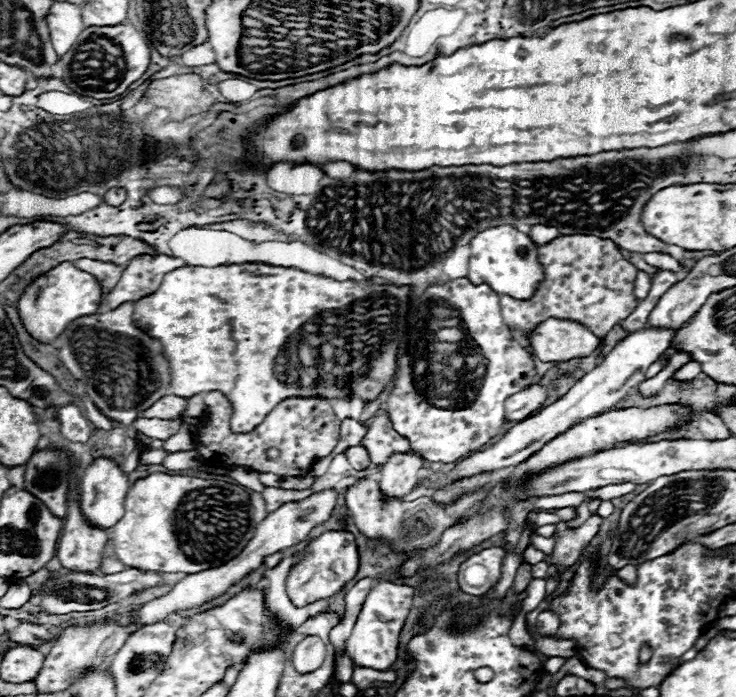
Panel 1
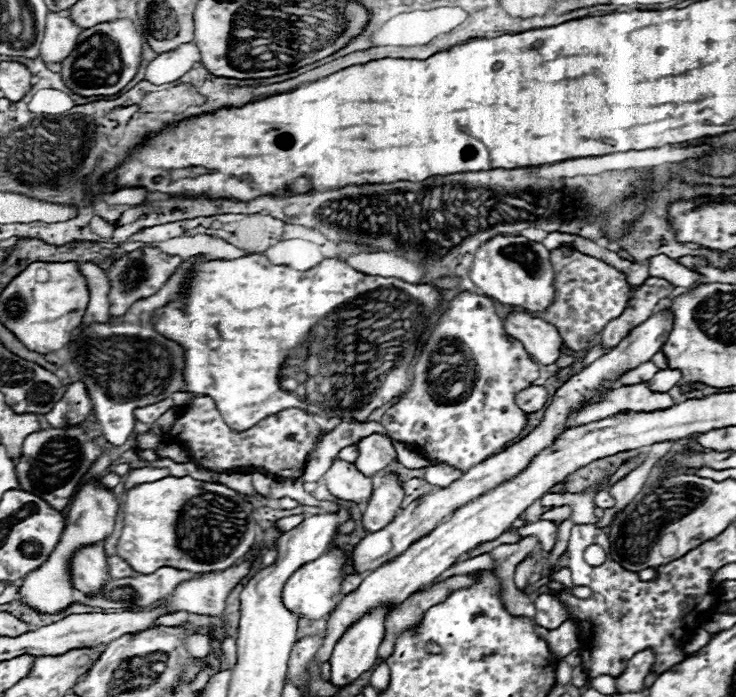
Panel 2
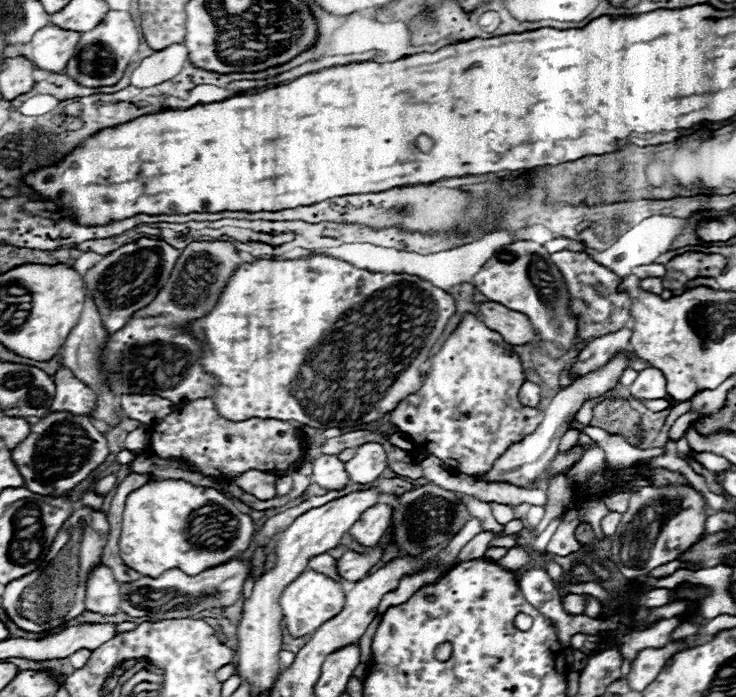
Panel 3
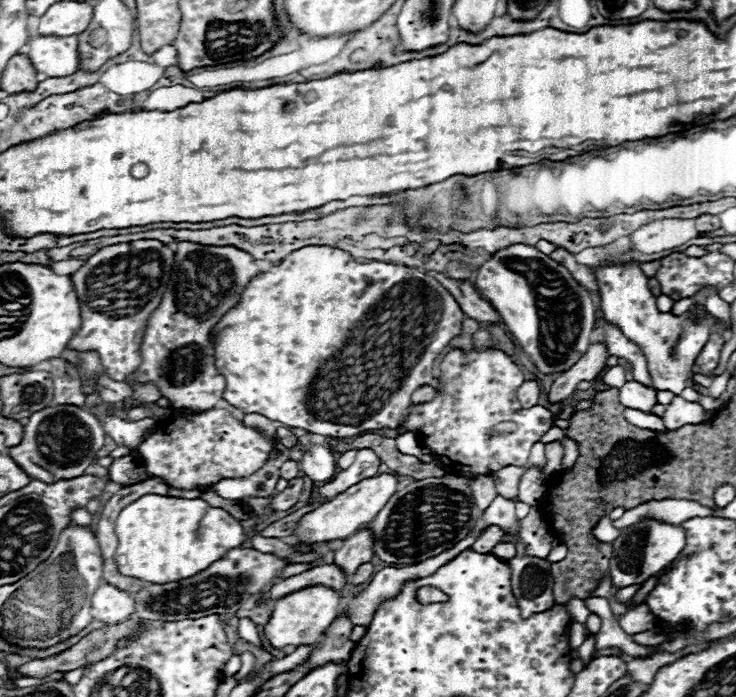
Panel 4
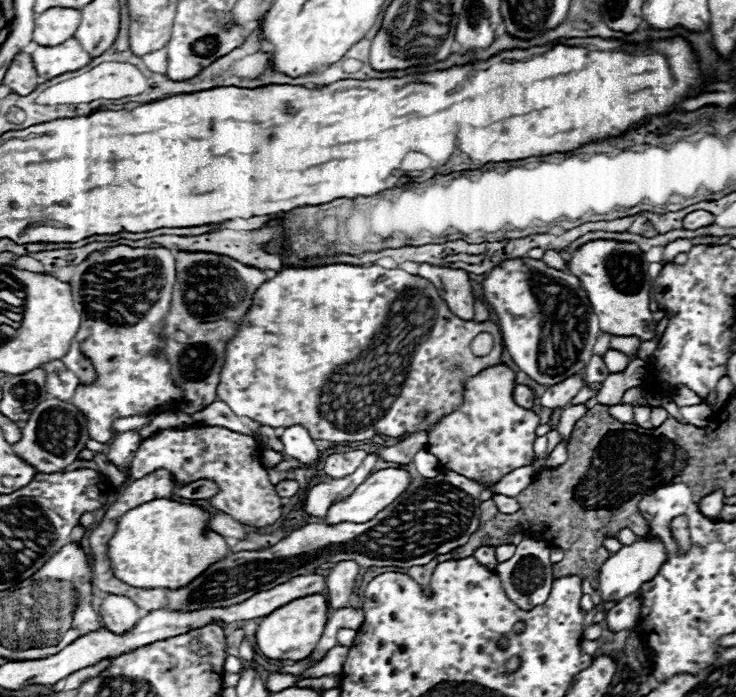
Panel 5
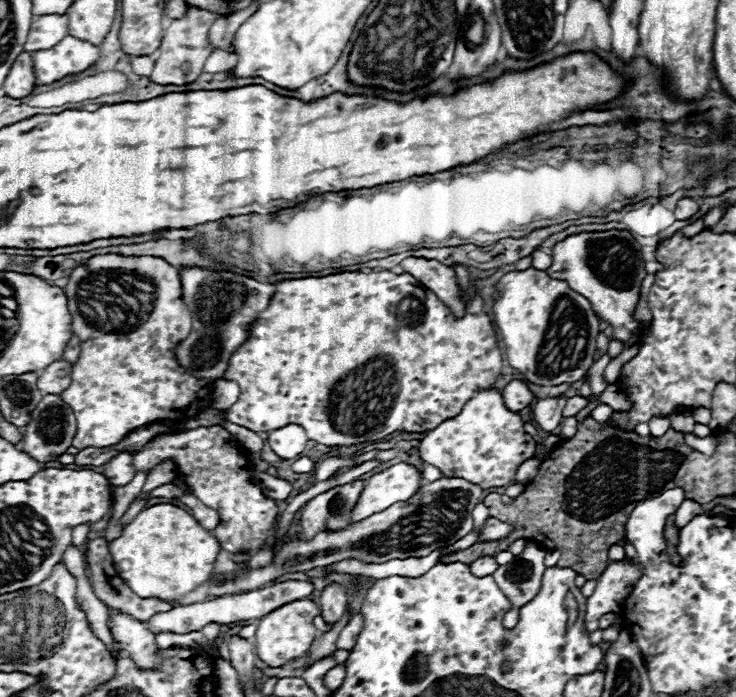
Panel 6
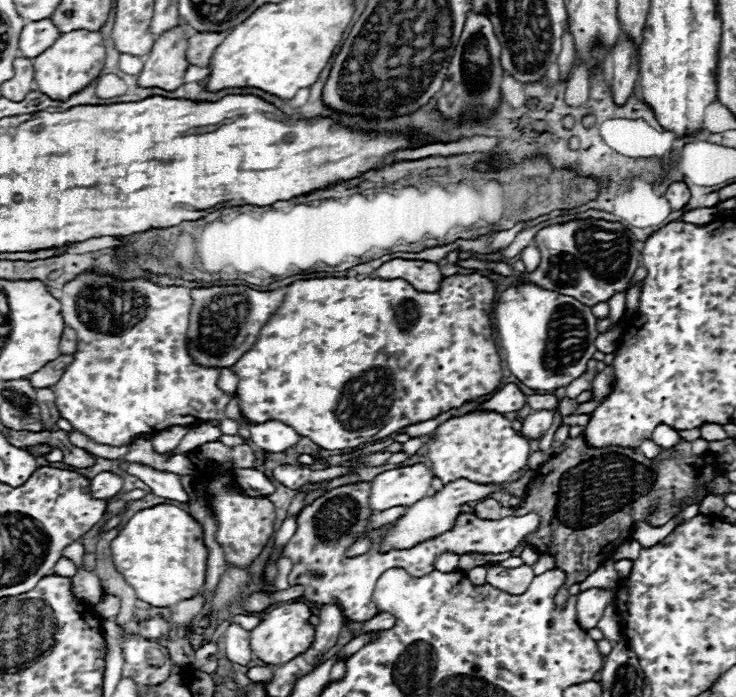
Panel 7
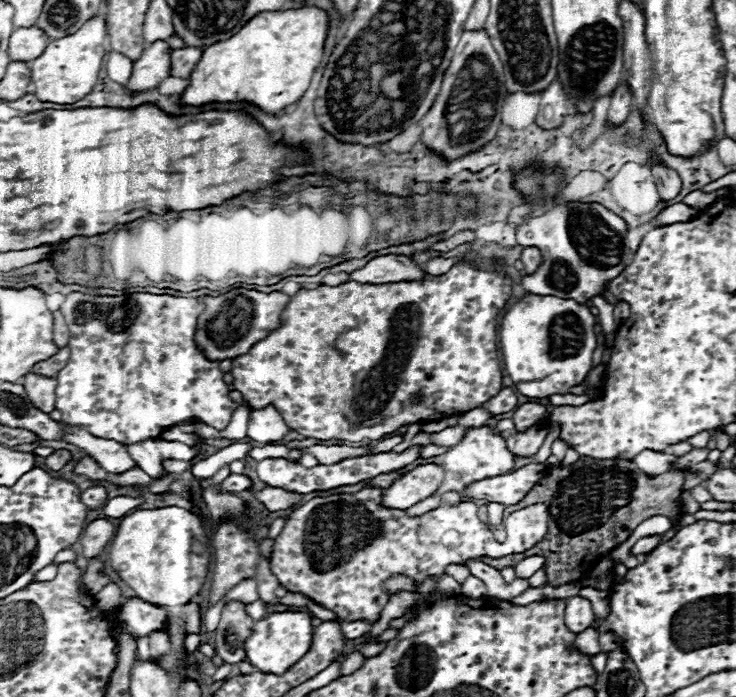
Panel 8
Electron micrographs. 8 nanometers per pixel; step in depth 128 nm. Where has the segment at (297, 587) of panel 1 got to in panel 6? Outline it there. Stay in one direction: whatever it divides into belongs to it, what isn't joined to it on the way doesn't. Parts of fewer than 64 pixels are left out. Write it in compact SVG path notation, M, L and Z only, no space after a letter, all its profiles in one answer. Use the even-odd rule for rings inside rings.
M308 598L288 602L288 604L280 606L280 608L276 608L274 612L266 614L260 620L256 636L254 636L258 656L268 666L282 666L288 660L304 656L310 650L310 646L312 646L312 642L316 640L316 634L318 634L318 630L314 626L316 616L320 616L320 606L314 600L308 600Z

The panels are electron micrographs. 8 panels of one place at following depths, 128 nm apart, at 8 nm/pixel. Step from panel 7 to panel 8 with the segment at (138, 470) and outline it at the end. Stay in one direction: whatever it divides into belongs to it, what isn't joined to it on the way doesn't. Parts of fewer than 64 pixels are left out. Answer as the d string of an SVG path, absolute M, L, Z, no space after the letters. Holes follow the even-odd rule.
M68 424L68 428L70 428L70 434L66 434L62 440L84 448L94 460L98 460L98 464L104 470L112 474L122 474L124 470L132 470L138 466L126 452L126 446L120 446L118 442L94 438L92 434L88 434L84 428L78 428L78 426Z

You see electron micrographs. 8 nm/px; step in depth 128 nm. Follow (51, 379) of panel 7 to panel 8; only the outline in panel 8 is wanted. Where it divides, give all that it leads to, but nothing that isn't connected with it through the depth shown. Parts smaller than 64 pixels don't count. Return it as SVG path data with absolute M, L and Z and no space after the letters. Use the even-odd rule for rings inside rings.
M60 348L56 356L44 360L44 362L38 362L32 368L32 372L34 374L40 374L40 376L46 376L46 378L56 378L56 374L66 366L68 358L70 358L70 350L68 348Z

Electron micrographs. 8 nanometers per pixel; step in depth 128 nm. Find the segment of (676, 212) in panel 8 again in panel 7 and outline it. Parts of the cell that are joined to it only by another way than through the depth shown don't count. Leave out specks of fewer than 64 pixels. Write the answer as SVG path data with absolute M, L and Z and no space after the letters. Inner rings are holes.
M698 208L684 214L684 220L690 224L708 224L718 214L716 208Z

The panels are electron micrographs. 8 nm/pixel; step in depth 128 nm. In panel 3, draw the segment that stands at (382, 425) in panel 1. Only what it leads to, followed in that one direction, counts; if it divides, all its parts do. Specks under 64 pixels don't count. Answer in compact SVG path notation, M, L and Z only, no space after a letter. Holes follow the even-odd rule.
M376 442L358 446L356 456L346 462L346 472L356 484L374 482L386 468L388 468L388 454L384 446Z

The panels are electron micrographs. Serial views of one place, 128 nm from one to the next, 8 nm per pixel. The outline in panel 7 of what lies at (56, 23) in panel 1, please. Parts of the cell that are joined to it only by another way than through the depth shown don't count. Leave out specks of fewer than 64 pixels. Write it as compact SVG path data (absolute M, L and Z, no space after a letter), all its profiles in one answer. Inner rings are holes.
M74 30L68 34L60 34L60 38L40 56L32 60L34 64L34 84L40 92L54 100L66 100L70 94L88 86L102 70L106 58L104 38L100 32Z

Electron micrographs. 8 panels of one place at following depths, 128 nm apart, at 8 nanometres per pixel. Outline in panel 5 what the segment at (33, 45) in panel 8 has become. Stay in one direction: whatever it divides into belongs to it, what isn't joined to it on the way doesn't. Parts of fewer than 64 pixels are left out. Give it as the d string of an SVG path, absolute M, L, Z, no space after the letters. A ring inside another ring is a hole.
M52 8L36 16L36 26L32 40L42 46L56 46L74 36L82 20L80 10L76 8Z

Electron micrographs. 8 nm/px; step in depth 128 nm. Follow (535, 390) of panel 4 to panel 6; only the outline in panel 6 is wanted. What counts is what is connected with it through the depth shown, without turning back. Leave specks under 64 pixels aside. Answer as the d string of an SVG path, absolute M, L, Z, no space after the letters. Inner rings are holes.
M512 380L510 384L506 384L502 396L504 396L506 408L512 412L520 412L534 402L534 394L530 392L528 384L522 380Z

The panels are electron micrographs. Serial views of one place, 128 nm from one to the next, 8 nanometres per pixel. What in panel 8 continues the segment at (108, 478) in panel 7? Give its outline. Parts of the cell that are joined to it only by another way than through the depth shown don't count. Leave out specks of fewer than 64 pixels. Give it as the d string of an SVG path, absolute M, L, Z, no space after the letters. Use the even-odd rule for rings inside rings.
M94 484L90 488L86 488L82 492L82 502L90 508L90 510L96 510L96 508L102 508L108 500L108 490L102 486L102 484Z

